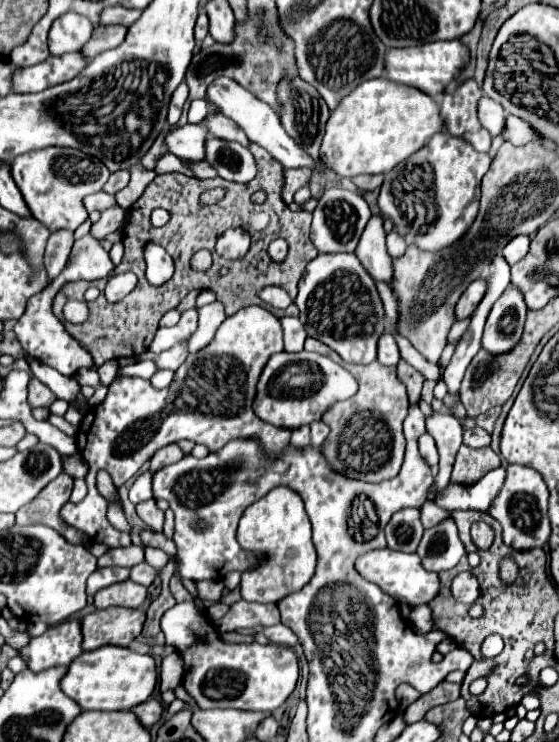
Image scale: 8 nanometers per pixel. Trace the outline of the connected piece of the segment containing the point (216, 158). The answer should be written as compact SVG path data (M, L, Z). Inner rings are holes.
M207 136L205 162L209 162L221 178L233 182L249 182L257 174L251 152L239 142L229 142L223 138Z

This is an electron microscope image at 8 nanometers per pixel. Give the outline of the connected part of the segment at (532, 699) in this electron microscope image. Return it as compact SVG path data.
M537 688L535 690L531 690L529 694L525 694L523 698L521 698L521 702L519 702L521 706L525 706L527 710L537 710L539 706L541 706L541 700L539 700L539 694L537 694Z

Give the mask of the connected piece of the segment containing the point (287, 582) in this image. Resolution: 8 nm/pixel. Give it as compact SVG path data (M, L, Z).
M273 488L267 496L253 502L239 520L237 542L245 552L263 558L263 562L259 562L253 570L241 572L239 588L241 598L247 602L277 604L285 596L299 592L313 578L317 552L311 542L311 522L301 496L291 488Z

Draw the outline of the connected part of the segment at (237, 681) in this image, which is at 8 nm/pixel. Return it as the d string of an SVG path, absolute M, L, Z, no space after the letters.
M181 602L169 608L160 620L167 644L173 644L185 660L183 684L199 708L237 708L237 710L277 710L295 690L299 678L297 656L291 648L279 644L241 642L225 644L213 624L197 610L193 602Z

